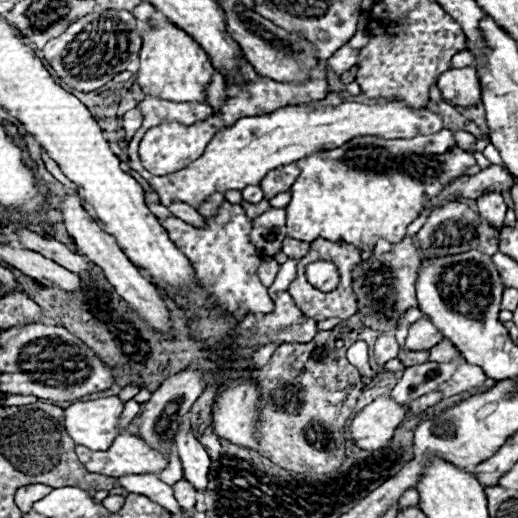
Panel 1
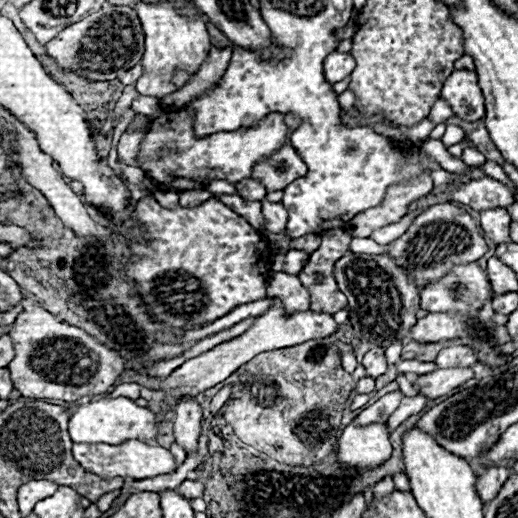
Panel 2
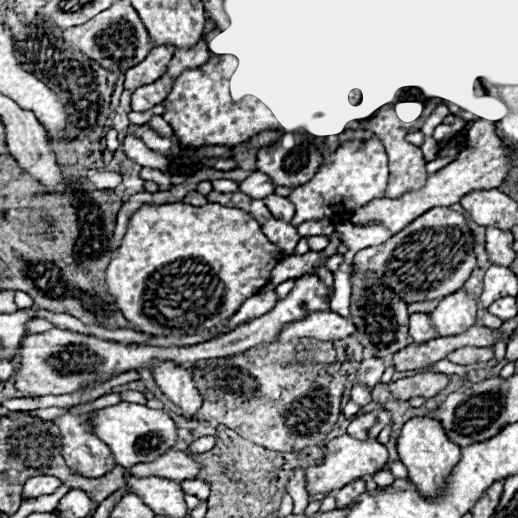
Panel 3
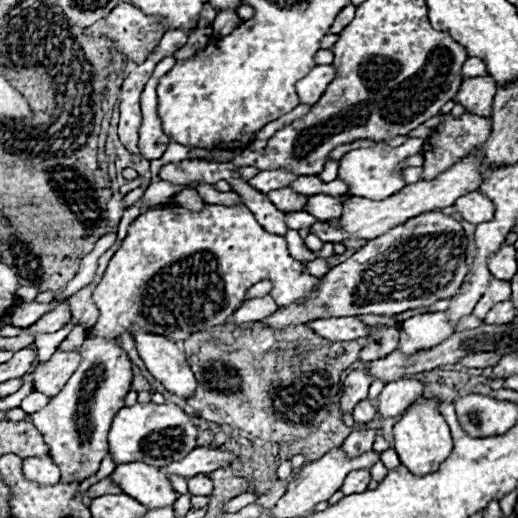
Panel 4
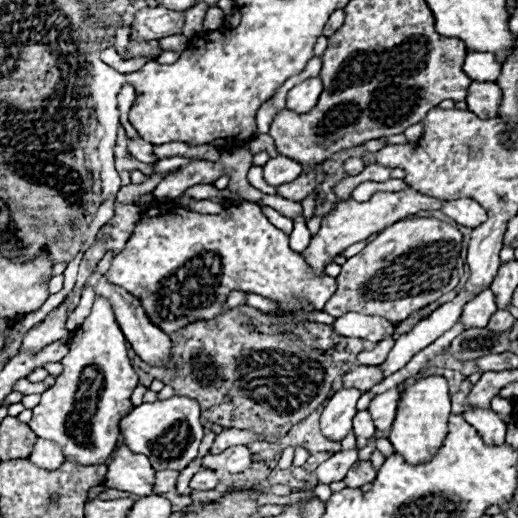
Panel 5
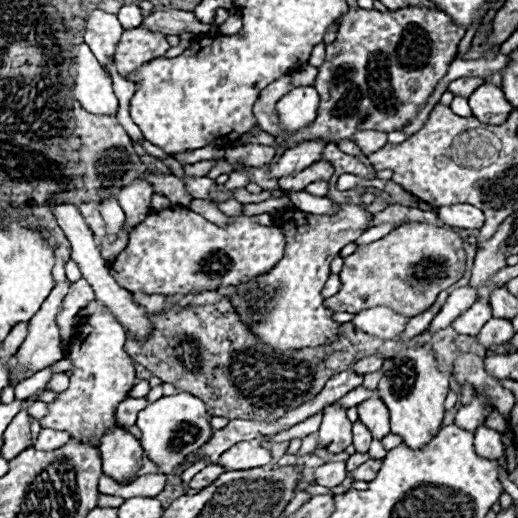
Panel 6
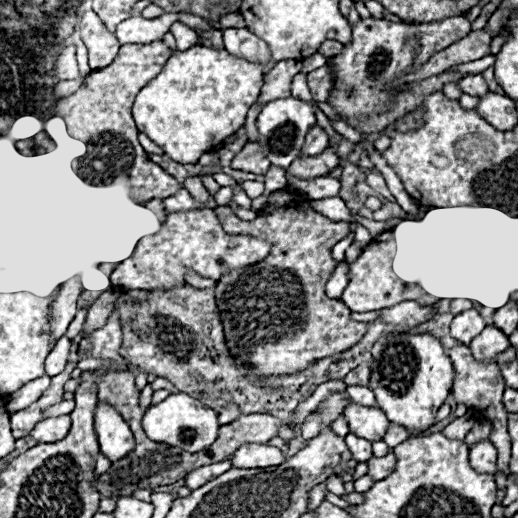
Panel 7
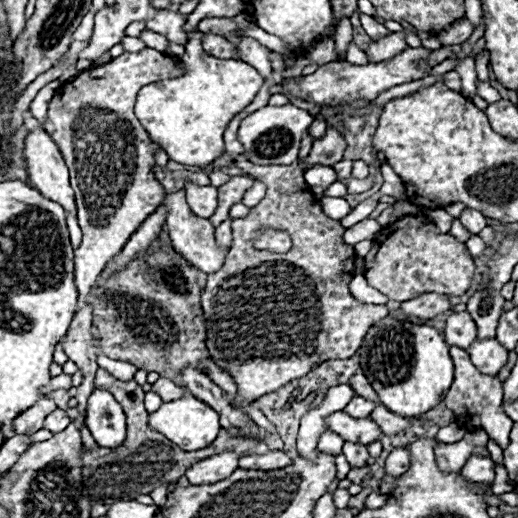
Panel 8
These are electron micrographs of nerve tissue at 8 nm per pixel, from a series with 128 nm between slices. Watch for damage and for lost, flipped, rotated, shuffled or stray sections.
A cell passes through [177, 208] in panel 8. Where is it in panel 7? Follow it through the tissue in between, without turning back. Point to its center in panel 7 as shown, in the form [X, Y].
[190, 241]

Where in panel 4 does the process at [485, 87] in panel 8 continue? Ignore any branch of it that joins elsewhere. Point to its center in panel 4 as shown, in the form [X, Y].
[395, 72]

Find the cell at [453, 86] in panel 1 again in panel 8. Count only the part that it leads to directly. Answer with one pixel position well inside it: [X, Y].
[504, 117]

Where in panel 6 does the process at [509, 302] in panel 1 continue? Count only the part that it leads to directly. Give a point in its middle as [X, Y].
[497, 332]

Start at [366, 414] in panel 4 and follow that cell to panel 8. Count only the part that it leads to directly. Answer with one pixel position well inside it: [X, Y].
[356, 454]

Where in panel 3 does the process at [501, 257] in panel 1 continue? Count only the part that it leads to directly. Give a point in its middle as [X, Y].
[500, 280]

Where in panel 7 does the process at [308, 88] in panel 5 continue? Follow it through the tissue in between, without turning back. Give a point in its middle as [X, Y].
[282, 126]

